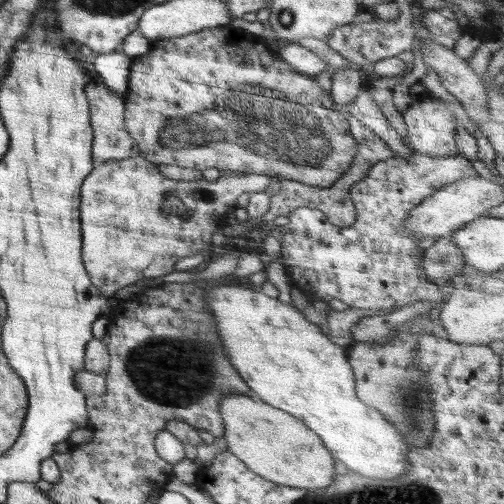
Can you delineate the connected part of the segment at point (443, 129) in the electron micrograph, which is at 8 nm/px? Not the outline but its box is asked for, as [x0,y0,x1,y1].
[403,98,460,157]

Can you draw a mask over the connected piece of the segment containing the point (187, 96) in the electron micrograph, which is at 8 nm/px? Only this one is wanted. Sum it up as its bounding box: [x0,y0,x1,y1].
[124,24,358,188]

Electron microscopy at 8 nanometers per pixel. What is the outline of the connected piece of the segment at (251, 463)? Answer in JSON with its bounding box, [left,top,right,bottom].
[219,394,336,489]

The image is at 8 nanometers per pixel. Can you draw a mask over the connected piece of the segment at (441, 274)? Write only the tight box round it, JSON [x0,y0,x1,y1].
[421,236,467,287]

